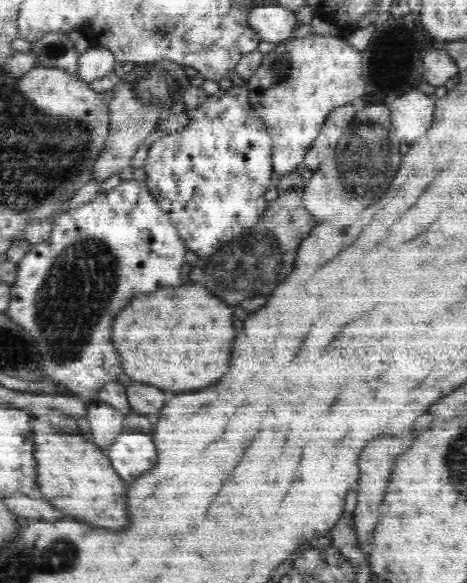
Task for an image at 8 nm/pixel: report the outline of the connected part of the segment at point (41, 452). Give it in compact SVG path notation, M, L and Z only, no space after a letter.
M45 420L32 421L32 440L35 441L37 477L40 497L49 500L69 517L105 529L121 529L127 523L125 481L113 470L105 450L81 434L55 429Z

